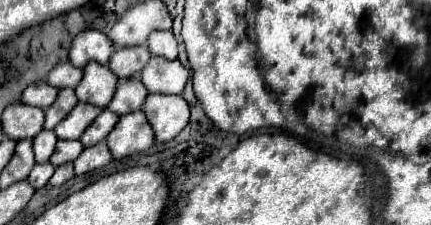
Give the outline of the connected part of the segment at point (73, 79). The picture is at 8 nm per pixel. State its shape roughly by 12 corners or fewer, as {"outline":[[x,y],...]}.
{"outline":[[59,62],[47,72],[45,82],[55,88],[75,88],[83,70]]}

